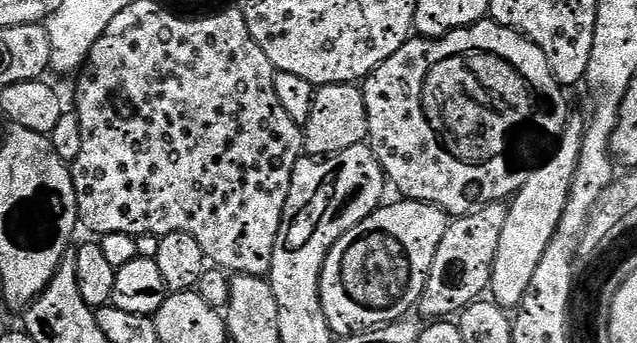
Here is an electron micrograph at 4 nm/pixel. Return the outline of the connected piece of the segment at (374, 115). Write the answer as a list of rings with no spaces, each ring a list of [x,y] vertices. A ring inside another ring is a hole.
[[[490,20],[475,22],[472,26],[466,26],[460,30],[449,32],[443,38],[412,37],[389,60],[385,60],[371,75],[363,79],[361,89],[365,96],[365,108],[369,116],[369,132],[367,137],[373,153],[381,164],[388,183],[400,190],[404,199],[412,202],[424,202],[435,206],[438,210],[444,210],[452,219],[464,218],[466,214],[477,212],[494,202],[506,203],[514,198],[515,193],[529,180],[529,176],[544,161],[545,155],[556,145],[557,140],[563,135],[569,121],[567,114],[567,98],[564,87],[551,75],[551,65],[525,35],[517,33],[513,28],[505,28],[501,24]]]

